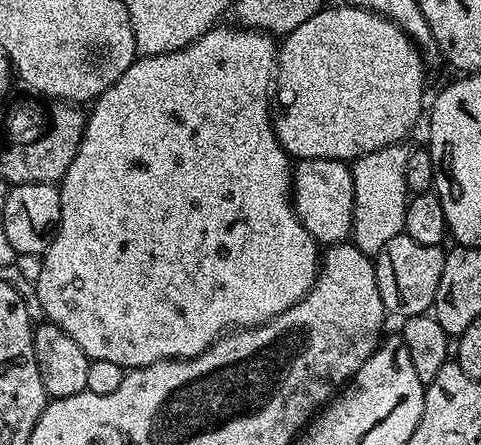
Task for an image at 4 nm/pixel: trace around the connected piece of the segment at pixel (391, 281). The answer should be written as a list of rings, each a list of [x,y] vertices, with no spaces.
[[[406,234],[389,238],[379,255],[374,257],[377,290],[381,294],[381,302],[388,313],[398,318],[422,316],[432,311],[437,294],[437,286],[441,283],[441,270],[445,270],[445,252],[440,246],[421,246],[421,242],[413,242]]]

